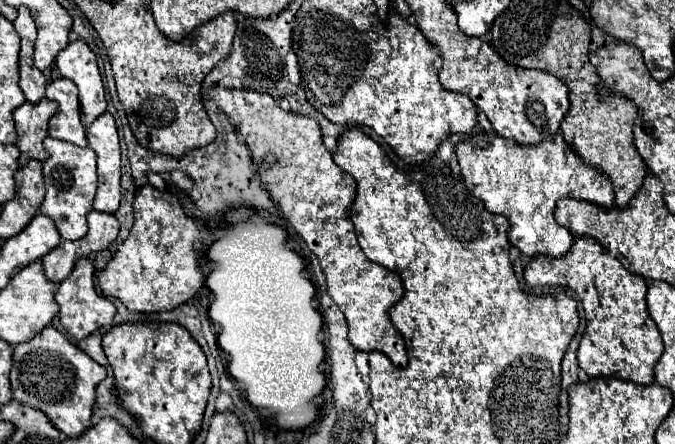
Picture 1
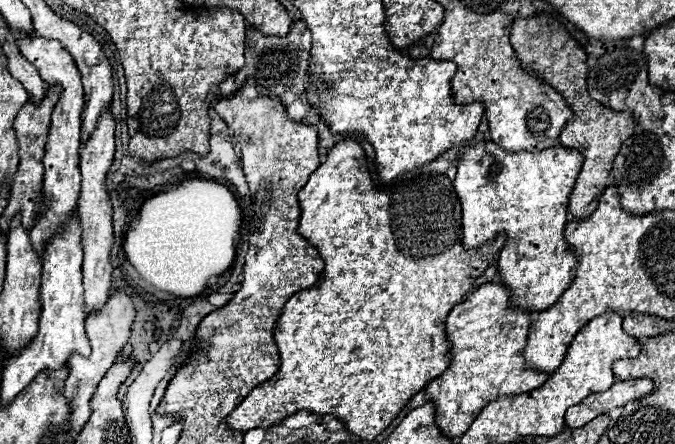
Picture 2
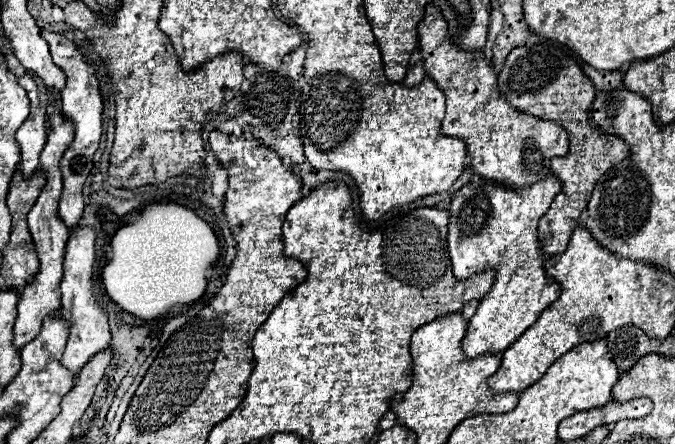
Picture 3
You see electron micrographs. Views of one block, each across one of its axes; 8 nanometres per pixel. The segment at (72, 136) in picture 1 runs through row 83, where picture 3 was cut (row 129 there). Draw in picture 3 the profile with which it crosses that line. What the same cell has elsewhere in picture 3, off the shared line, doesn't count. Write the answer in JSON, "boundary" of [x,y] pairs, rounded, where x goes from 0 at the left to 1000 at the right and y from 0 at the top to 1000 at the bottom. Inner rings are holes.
{"boundary":[[[77,257],[74,270],[77,270],[77,288],[74,288],[68,329],[59,351],[59,378],[68,396],[68,419],[62,423],[50,468],[41,477],[41,514],[44,514],[44,527],[47,527],[50,554],[53,554],[59,608],[56,608],[53,626],[44,635],[44,644],[39,644],[39,653],[33,653],[30,676],[27,676],[27,712],[21,725],[21,784],[24,788],[30,788],[50,757],[56,757],[56,748],[62,743],[65,716],[80,707],[89,694],[92,586],[95,586],[95,559],[101,545],[101,514],[86,491],[86,455],[89,455],[89,432],[92,432],[92,401],[89,401],[86,369],[89,369],[89,356],[92,356],[98,329],[104,329],[107,311],[110,311],[110,293],[107,293],[104,275],[98,275],[98,266],[92,266],[89,257]]]}

